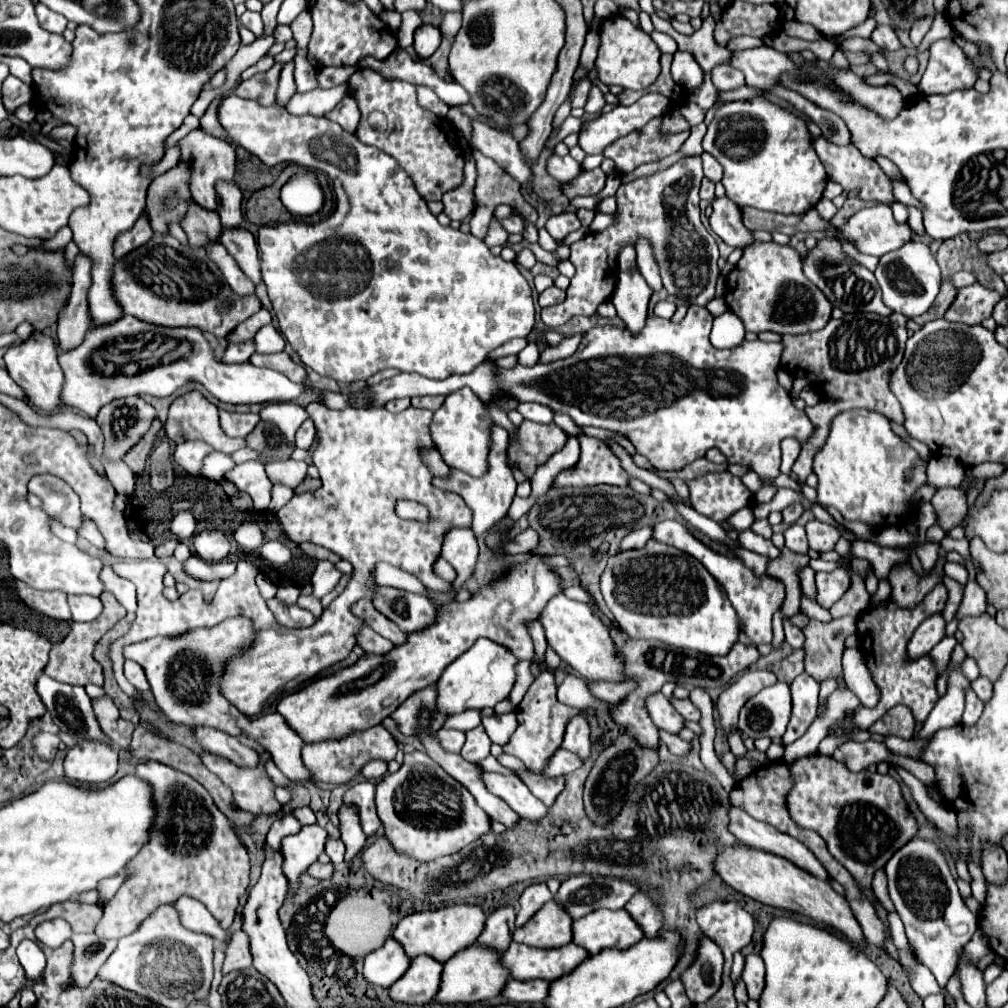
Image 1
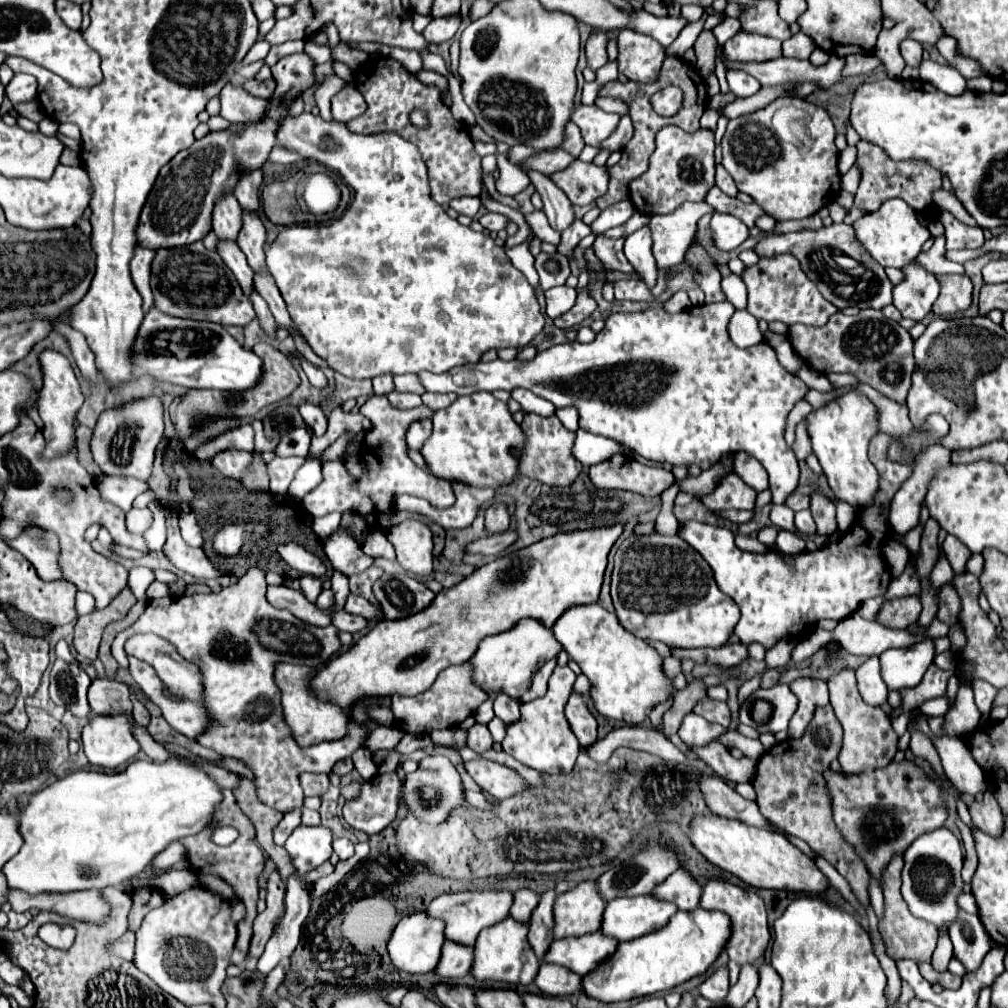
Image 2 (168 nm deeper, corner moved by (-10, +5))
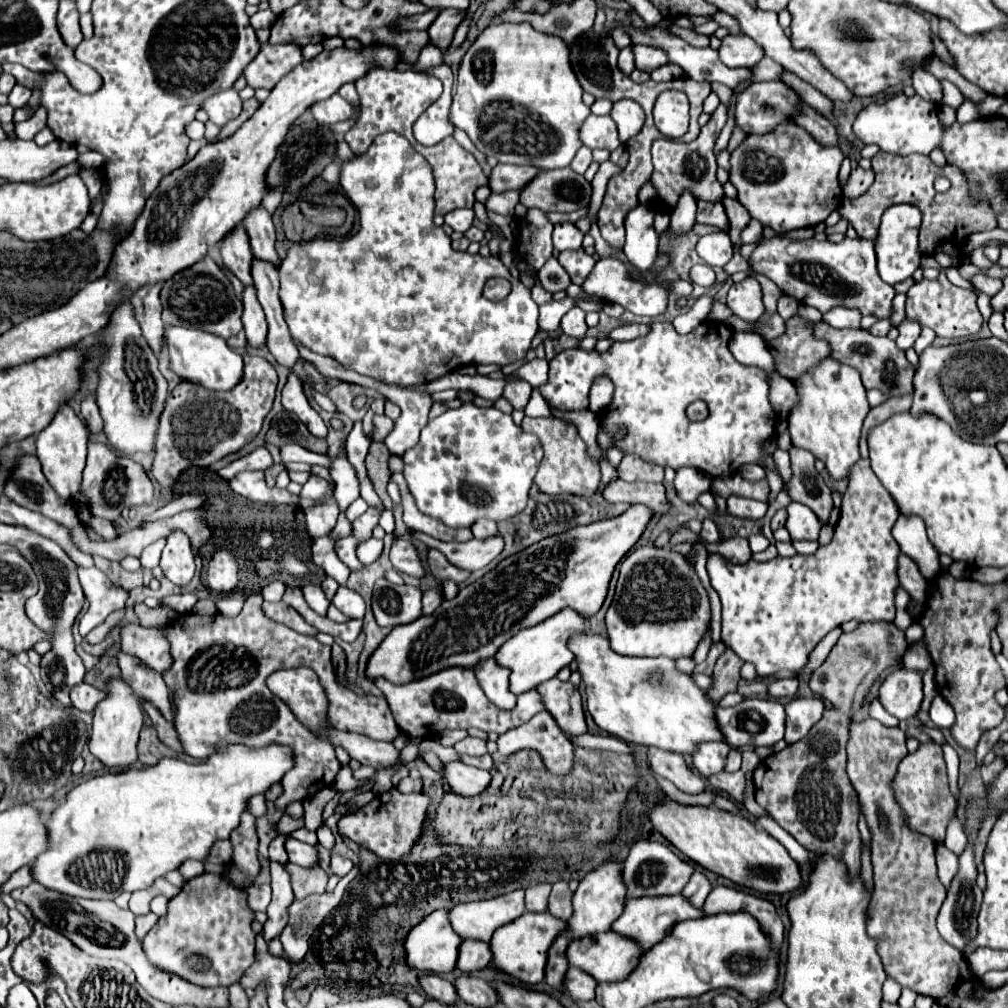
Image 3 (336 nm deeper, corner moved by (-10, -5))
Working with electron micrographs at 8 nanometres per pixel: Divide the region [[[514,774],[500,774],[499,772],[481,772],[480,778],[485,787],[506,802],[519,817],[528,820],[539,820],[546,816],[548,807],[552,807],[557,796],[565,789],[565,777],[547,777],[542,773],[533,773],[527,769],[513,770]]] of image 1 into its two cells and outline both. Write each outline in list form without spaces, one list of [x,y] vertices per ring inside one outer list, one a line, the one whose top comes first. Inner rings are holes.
[[[527,769],[513,770],[514,775],[524,782],[533,796],[536,796],[546,807],[552,807],[557,796],[565,789],[565,777],[547,777],[542,773],[533,773]]]
[[[485,771],[480,773],[480,778],[489,792],[505,801],[519,817],[534,821],[546,816],[548,807],[531,794],[518,776]]]

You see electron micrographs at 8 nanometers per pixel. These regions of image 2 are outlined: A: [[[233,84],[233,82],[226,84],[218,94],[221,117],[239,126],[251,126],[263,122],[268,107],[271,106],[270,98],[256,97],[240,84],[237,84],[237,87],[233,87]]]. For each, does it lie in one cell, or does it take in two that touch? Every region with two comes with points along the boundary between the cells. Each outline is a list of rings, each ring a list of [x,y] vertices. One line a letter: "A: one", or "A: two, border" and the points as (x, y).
A: one

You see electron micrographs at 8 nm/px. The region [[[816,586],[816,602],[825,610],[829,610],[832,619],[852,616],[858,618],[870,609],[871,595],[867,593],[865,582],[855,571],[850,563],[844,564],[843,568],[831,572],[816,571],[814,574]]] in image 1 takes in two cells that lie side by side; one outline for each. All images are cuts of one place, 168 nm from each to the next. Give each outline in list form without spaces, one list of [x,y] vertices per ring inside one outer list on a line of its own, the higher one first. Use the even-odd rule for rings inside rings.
[[[850,563],[844,564],[843,568],[849,572],[852,578],[851,587],[836,604],[833,604],[829,612],[832,619],[844,618],[844,616],[858,618],[871,608],[871,595],[867,593],[863,578],[851,569]]]
[[[844,568],[831,572],[816,571],[814,579],[816,602],[825,610],[831,609],[849,591],[852,583],[849,572]]]

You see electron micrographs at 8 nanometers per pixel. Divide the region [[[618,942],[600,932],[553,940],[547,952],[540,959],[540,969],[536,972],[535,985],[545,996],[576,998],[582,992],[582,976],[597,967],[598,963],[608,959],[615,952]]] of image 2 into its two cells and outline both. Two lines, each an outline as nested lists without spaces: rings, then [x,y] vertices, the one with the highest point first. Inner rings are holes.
[[[600,932],[553,940],[540,964],[550,963],[585,976],[615,952],[618,942]]]
[[[550,963],[540,964],[534,979],[535,985],[545,996],[570,999],[576,998],[582,992],[581,981],[582,976]]]

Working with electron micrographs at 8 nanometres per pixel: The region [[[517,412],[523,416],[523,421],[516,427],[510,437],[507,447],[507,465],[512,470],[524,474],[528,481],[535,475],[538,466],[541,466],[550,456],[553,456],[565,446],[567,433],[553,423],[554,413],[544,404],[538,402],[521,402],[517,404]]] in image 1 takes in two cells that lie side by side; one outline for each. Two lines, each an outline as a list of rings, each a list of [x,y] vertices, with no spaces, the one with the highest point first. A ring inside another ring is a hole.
[[[521,402],[517,404],[516,410],[525,420],[531,420],[531,422],[538,422],[539,424],[553,423],[554,413],[544,404]]]
[[[523,419],[509,439],[507,465],[531,481],[538,466],[559,452],[567,440],[567,433],[554,423],[539,424]]]

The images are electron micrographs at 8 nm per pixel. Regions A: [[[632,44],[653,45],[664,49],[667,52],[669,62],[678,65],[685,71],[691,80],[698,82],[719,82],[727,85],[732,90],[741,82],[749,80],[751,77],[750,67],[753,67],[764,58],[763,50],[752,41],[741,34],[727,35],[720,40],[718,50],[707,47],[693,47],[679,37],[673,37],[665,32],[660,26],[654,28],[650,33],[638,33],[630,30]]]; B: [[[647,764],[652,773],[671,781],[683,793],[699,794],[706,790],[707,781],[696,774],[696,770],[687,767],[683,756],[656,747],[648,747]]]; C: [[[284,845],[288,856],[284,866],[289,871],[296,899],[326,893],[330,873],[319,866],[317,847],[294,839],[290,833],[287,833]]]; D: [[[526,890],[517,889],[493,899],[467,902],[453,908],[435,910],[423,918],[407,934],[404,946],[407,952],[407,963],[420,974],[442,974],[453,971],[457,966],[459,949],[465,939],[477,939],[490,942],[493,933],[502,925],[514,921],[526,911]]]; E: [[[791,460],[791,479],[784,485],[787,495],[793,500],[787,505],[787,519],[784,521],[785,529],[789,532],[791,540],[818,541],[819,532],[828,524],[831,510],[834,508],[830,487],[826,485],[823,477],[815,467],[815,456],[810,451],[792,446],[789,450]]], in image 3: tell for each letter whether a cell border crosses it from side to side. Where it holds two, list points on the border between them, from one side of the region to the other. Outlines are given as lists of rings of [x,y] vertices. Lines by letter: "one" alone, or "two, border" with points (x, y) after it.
A: two, border (716, 50), (718, 57), (725, 64), (732, 67), (746, 67), (748, 69)
B: one
C: two, border (288, 863), (295, 863), (307, 868), (318, 865)
D: two, border (449, 909), (450, 925), (464, 939)
E: two, border (793, 501), (802, 502), (808, 506), (824, 525)

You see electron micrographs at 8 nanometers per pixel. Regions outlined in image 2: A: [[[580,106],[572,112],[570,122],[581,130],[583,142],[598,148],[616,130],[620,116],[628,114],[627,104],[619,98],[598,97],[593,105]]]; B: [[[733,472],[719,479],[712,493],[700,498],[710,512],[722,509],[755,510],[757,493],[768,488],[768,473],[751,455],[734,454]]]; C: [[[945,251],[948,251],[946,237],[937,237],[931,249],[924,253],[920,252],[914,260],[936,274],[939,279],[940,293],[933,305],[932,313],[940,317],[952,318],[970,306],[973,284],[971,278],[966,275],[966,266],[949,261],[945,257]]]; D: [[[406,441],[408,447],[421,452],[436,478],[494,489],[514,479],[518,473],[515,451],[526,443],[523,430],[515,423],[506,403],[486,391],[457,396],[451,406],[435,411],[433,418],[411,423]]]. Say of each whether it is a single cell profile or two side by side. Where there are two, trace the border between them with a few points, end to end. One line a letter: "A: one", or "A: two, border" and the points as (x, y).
A: two, border (593, 104), (603, 110), (614, 111), (620, 115)
B: two, border (733, 472), (736, 472), (757, 492)
C: two, border (965, 274), (943, 273), (936, 275)
D: two, border (431, 419), (431, 434), (422, 445), (420, 451)

